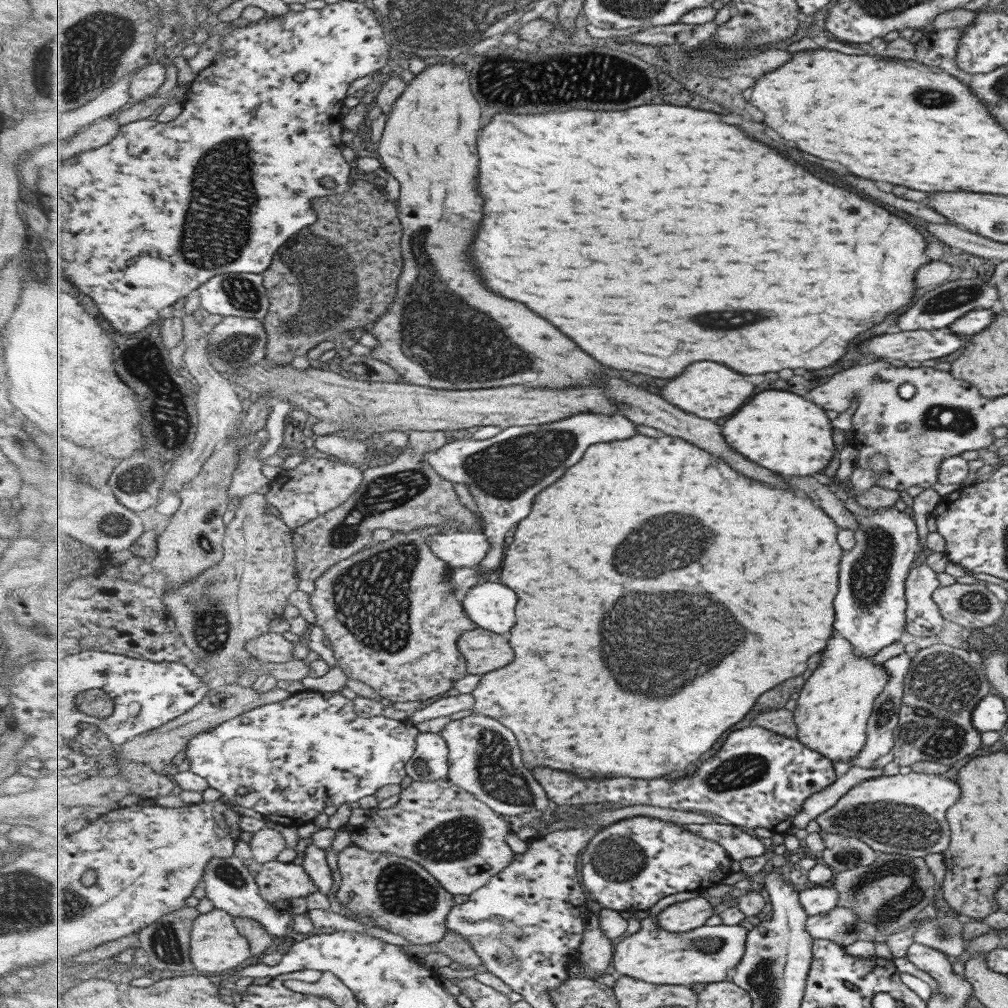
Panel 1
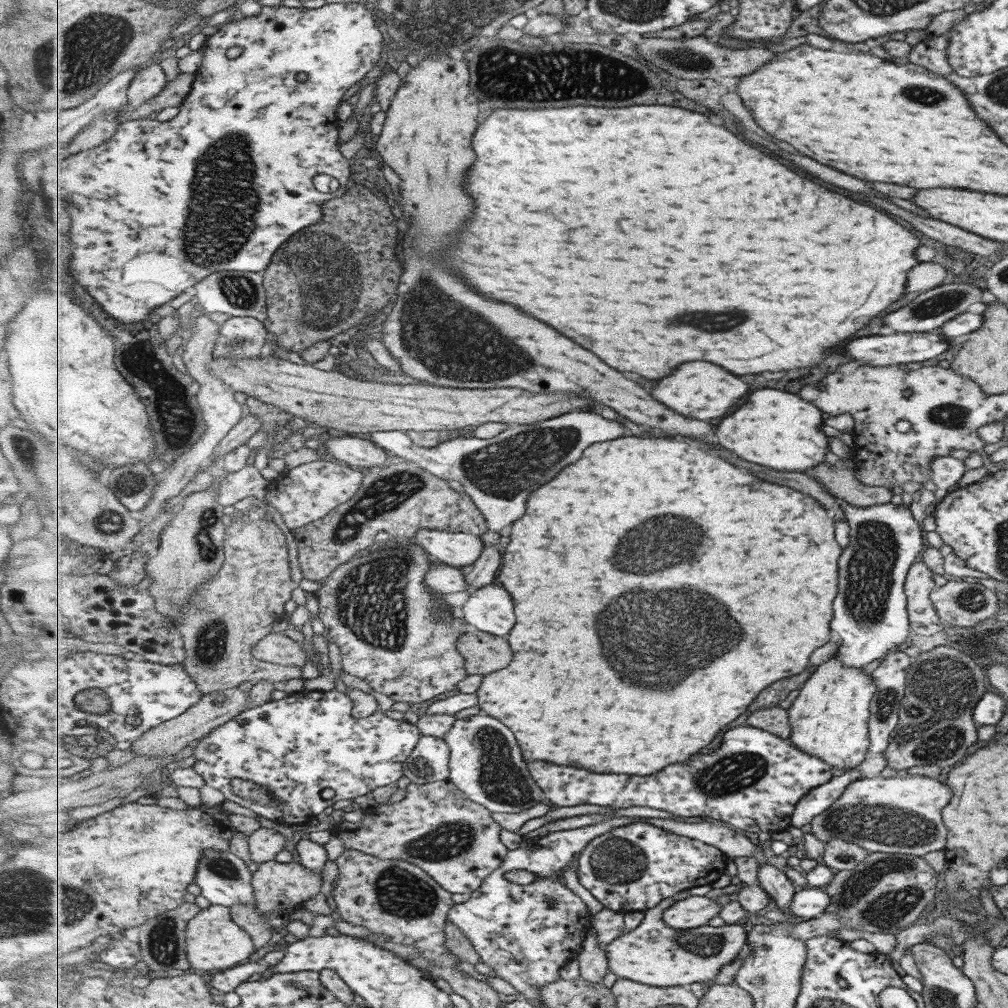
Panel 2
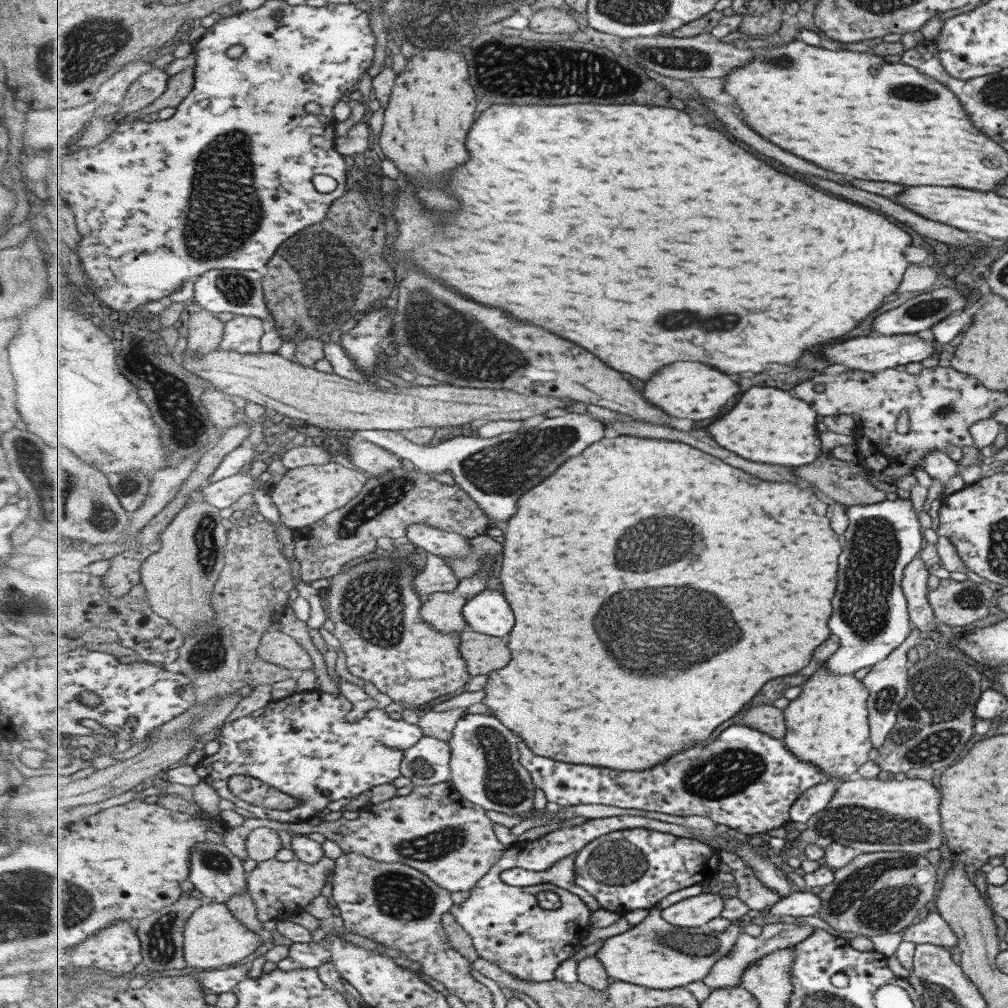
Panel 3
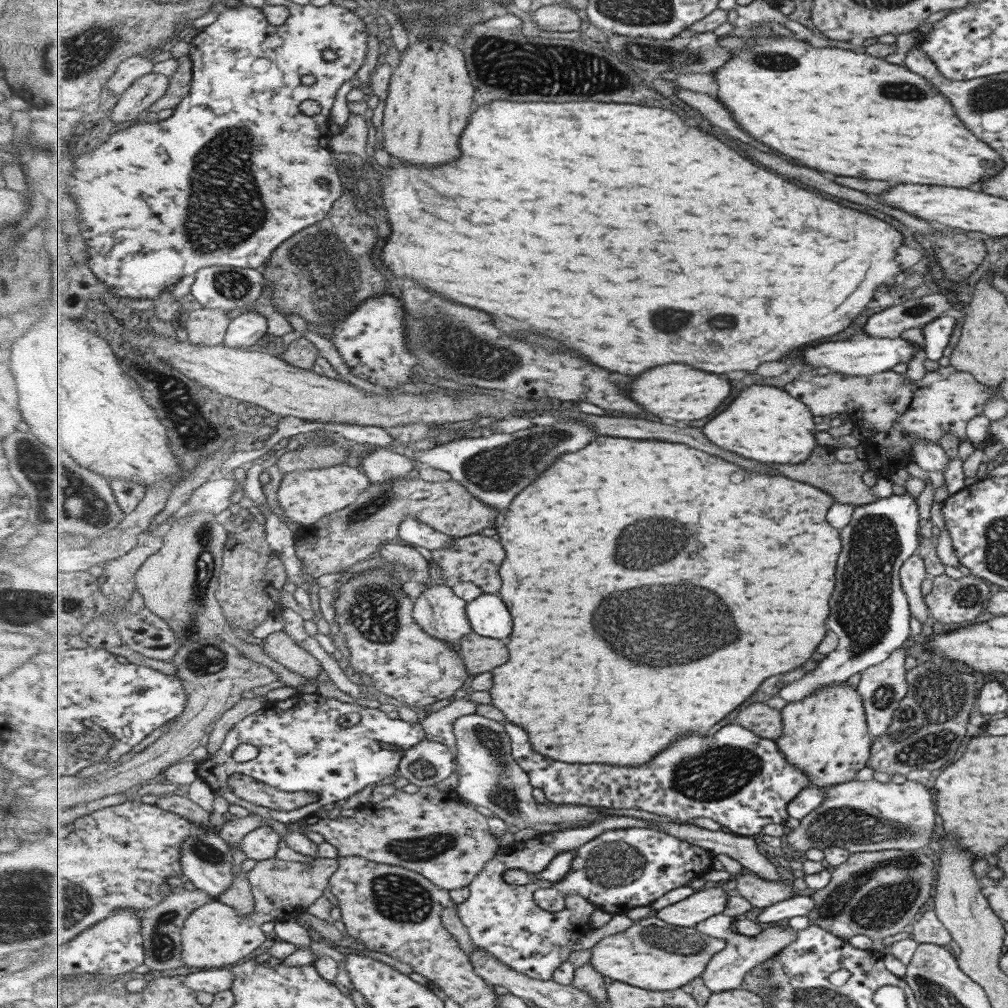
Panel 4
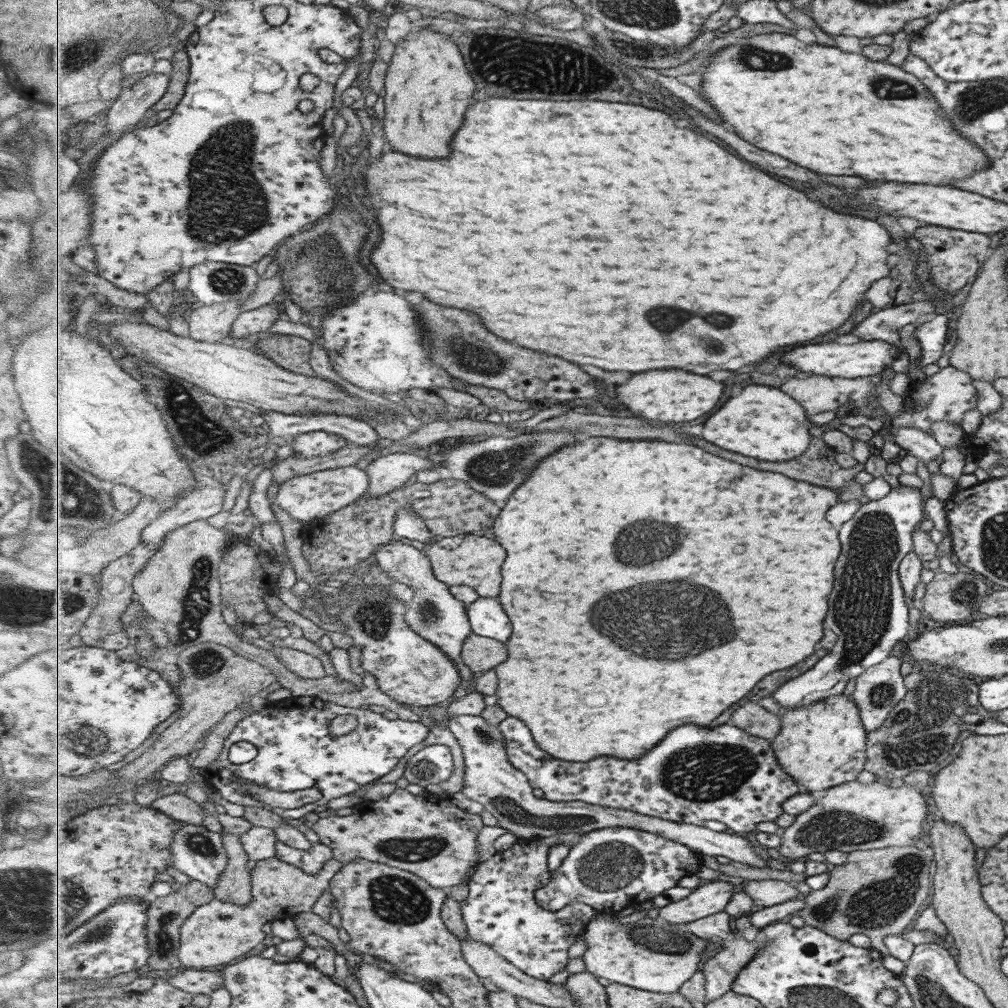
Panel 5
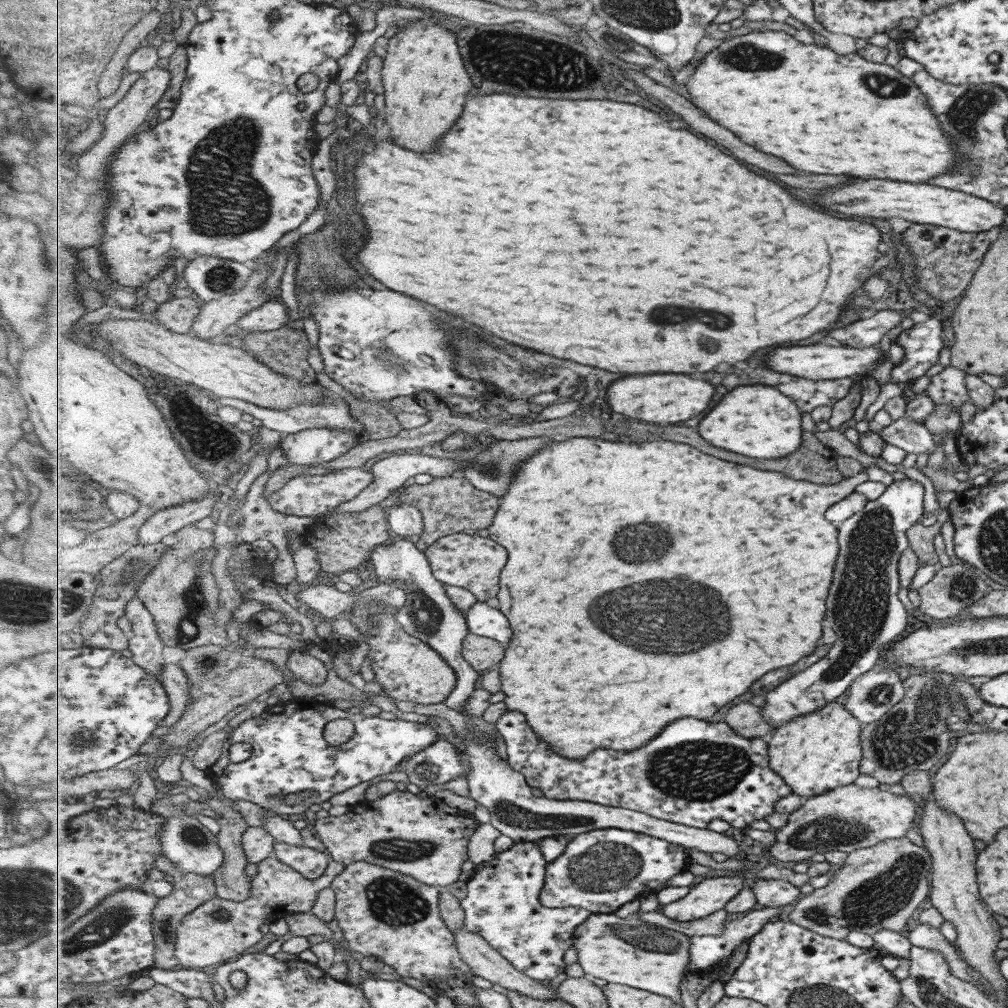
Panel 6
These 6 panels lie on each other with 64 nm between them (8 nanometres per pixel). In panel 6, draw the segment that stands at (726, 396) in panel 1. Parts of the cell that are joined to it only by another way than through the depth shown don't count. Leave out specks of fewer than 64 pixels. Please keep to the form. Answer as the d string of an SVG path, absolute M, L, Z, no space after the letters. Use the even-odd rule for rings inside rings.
M641 374L641 376L629 376L621 380L613 381L605 392L607 393L607 405L611 411L625 414L625 417L641 418L641 421L649 422L681 422L691 420L695 414L701 414L713 406L717 386L705 380L695 380L687 374Z

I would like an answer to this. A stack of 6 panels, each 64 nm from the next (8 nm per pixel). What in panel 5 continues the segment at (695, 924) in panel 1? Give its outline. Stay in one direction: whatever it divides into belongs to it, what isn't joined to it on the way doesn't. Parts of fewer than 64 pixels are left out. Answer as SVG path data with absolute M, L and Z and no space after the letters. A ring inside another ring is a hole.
M711 881L701 883L694 892L683 900L668 904L655 911L658 918L667 922L684 925L723 912L731 902L735 888L731 882Z

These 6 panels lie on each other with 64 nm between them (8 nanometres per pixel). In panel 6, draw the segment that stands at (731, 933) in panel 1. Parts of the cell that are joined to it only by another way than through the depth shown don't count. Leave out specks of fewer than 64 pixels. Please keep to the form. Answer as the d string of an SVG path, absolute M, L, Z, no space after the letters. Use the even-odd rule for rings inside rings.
M591 914L585 923L579 924L573 936L577 950L577 962L588 977L602 978L607 983L619 983L640 988L681 1001L681 982L687 978L691 964L691 937L683 932L663 928L633 917L619 918L617 914Z

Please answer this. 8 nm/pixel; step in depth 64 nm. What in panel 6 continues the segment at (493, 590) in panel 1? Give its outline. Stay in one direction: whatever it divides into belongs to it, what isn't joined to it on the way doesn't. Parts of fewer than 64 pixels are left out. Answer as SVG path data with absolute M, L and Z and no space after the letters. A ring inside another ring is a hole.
M478 600L465 615L471 633L495 638L499 642L511 642L513 630L509 618L499 608Z

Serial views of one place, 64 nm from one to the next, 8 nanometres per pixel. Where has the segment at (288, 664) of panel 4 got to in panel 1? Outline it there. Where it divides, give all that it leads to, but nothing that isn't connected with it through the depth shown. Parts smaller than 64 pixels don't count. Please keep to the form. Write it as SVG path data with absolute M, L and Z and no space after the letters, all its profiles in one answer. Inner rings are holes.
M268 632L247 641L247 650L259 660L267 662L289 662L297 659L293 656L293 642L277 632Z

